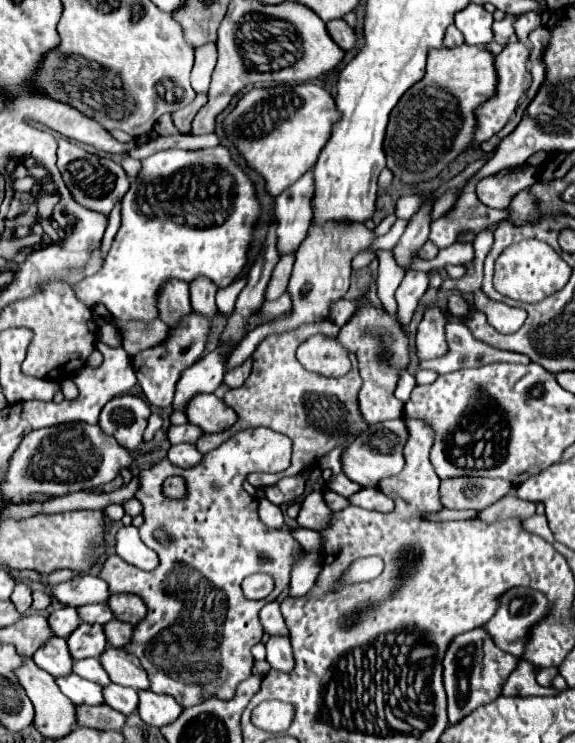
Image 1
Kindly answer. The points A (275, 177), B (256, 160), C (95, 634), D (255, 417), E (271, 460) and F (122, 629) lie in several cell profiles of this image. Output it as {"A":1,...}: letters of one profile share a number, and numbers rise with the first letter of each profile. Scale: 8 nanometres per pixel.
{"A":1,"B":1,"C":2,"D":3,"E":4,"F":5}

